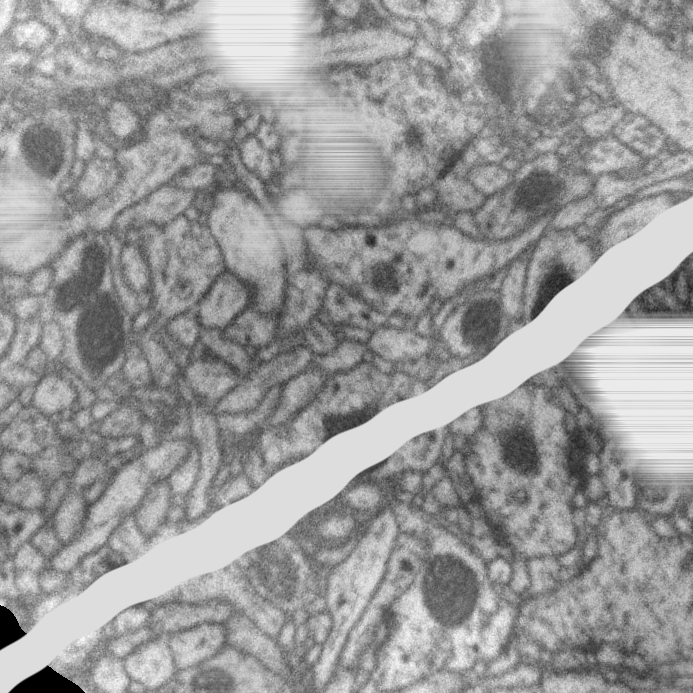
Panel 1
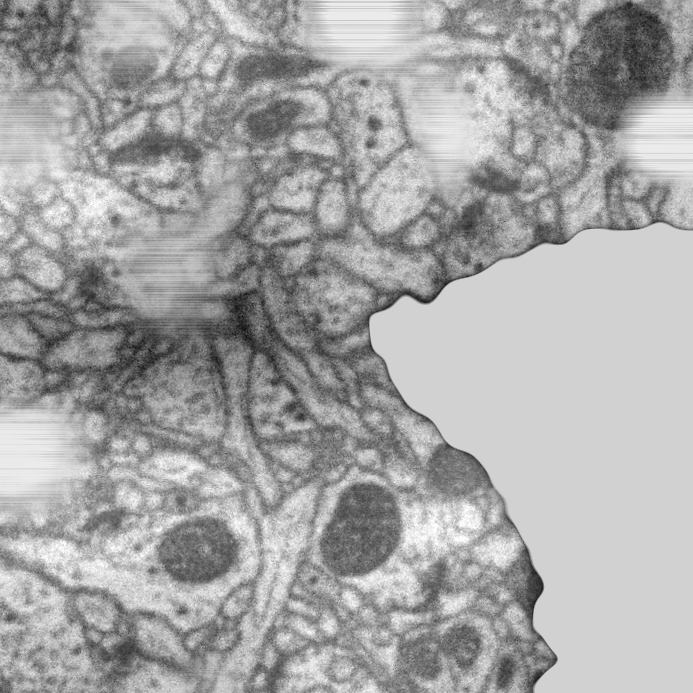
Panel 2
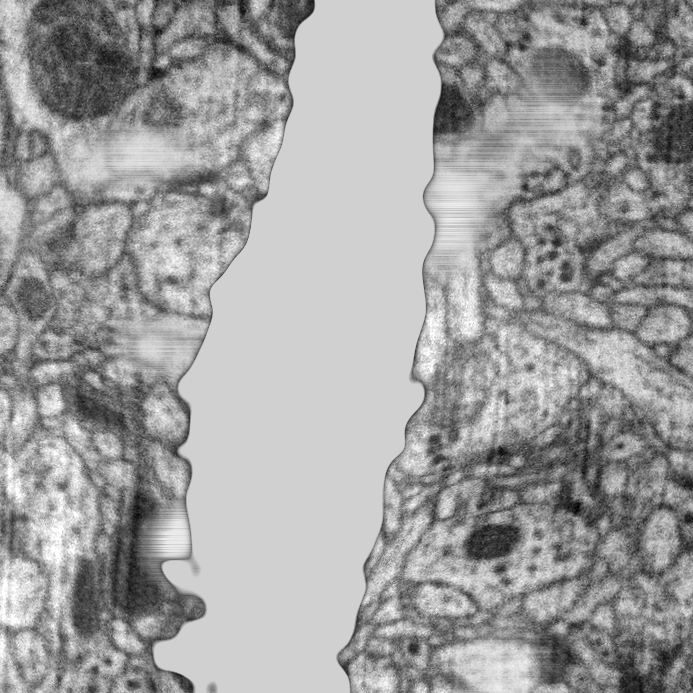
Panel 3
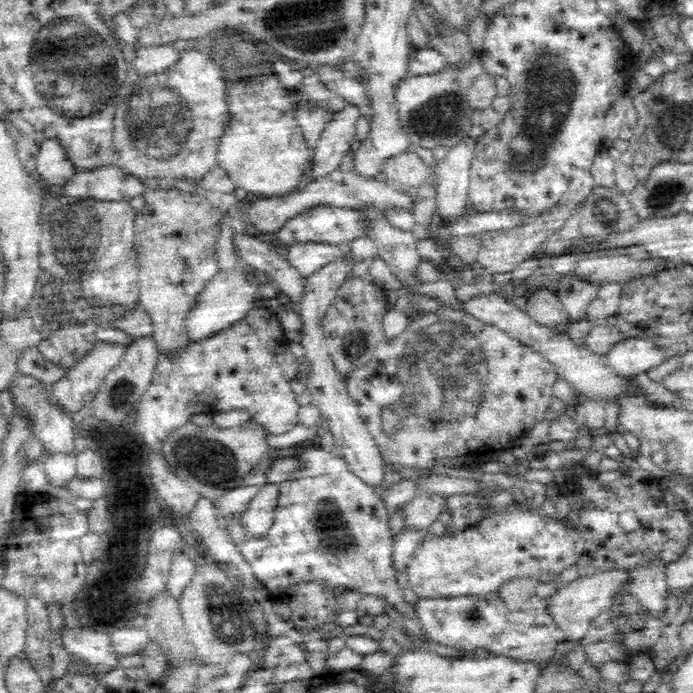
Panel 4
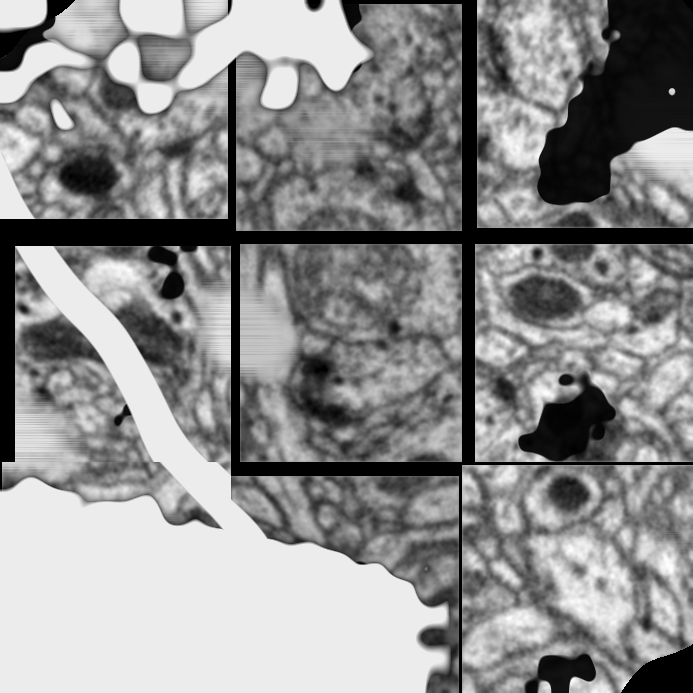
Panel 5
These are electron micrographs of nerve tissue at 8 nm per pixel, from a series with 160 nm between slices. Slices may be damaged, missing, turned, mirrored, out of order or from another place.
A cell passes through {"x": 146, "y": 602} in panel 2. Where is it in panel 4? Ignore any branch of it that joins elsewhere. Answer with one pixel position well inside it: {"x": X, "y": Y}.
{"x": 514, "y": 543}

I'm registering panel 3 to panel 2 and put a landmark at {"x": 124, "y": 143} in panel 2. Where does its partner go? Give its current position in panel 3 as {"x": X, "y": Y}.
{"x": 573, "y": 141}

